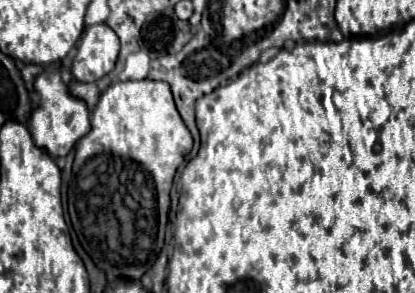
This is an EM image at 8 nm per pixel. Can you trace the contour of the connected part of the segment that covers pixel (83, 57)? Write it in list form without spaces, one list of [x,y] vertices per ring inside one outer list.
[[[90,25],[72,61],[72,73],[78,81],[96,81],[114,69],[120,51],[118,35],[106,25]]]

